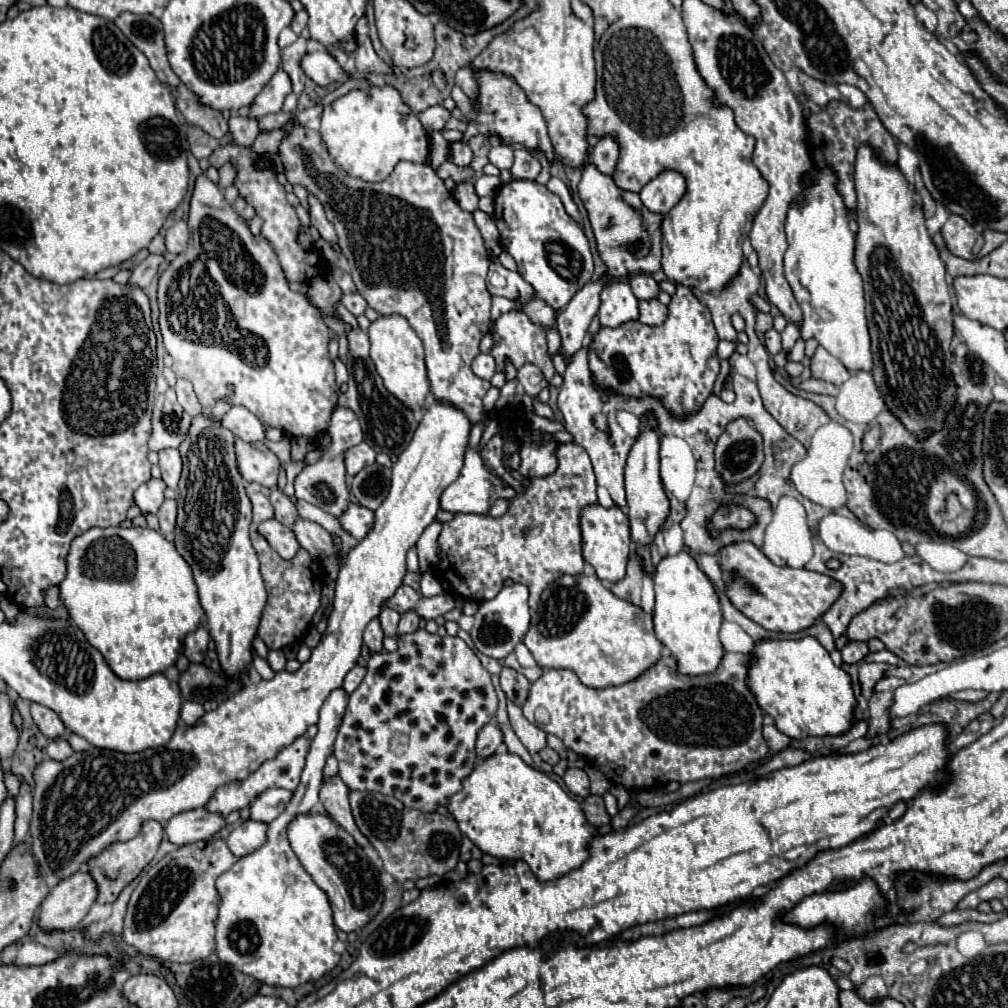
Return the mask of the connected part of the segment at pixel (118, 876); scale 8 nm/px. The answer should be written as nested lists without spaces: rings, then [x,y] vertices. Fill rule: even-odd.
[[[146,821],[142,825],[142,831],[138,837],[126,841],[126,843],[114,843],[108,851],[104,851],[100,857],[90,861],[90,873],[94,875],[98,883],[98,903],[114,903],[120,891],[138,877],[138,873],[152,861],[152,857],[158,851],[158,845],[164,837],[164,825],[160,821]]]

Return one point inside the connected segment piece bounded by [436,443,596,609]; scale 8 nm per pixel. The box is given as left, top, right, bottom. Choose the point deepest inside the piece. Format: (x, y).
(538, 540)

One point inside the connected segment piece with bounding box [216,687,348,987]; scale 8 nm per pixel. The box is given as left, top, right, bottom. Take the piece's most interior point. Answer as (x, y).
(275, 924)

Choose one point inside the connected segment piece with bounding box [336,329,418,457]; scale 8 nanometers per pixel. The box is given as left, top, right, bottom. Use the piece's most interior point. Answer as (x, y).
(388, 425)

